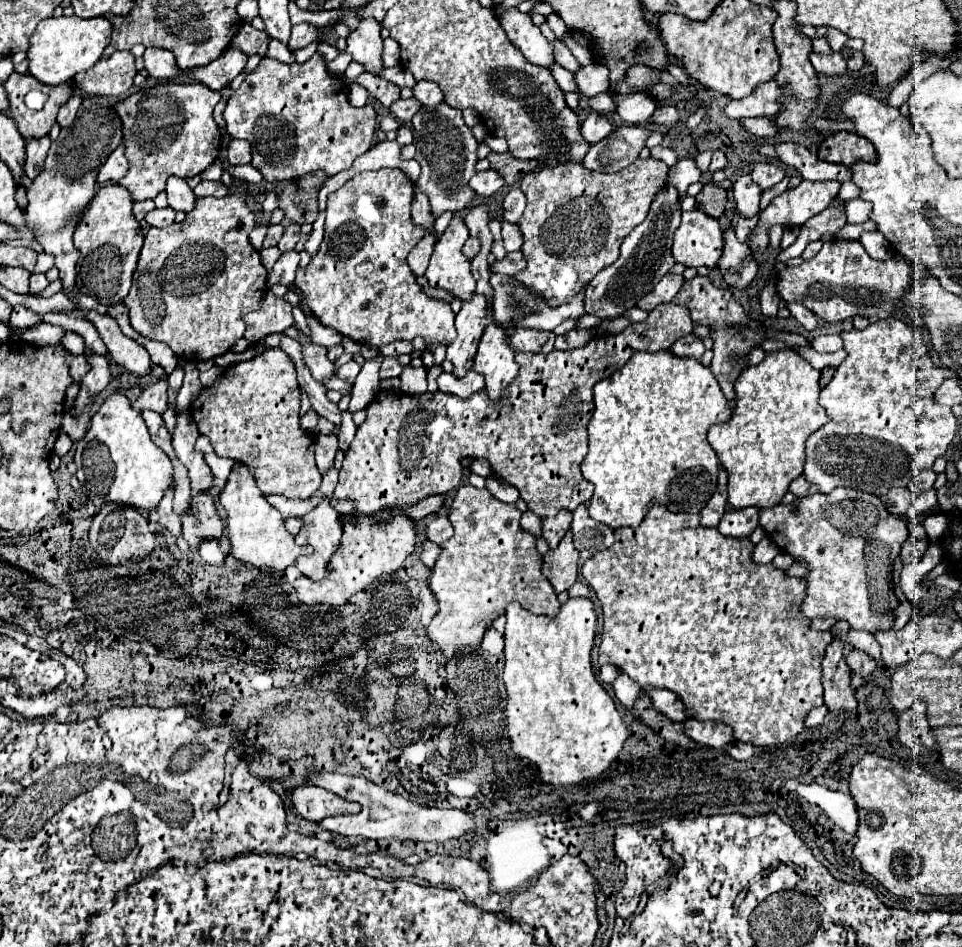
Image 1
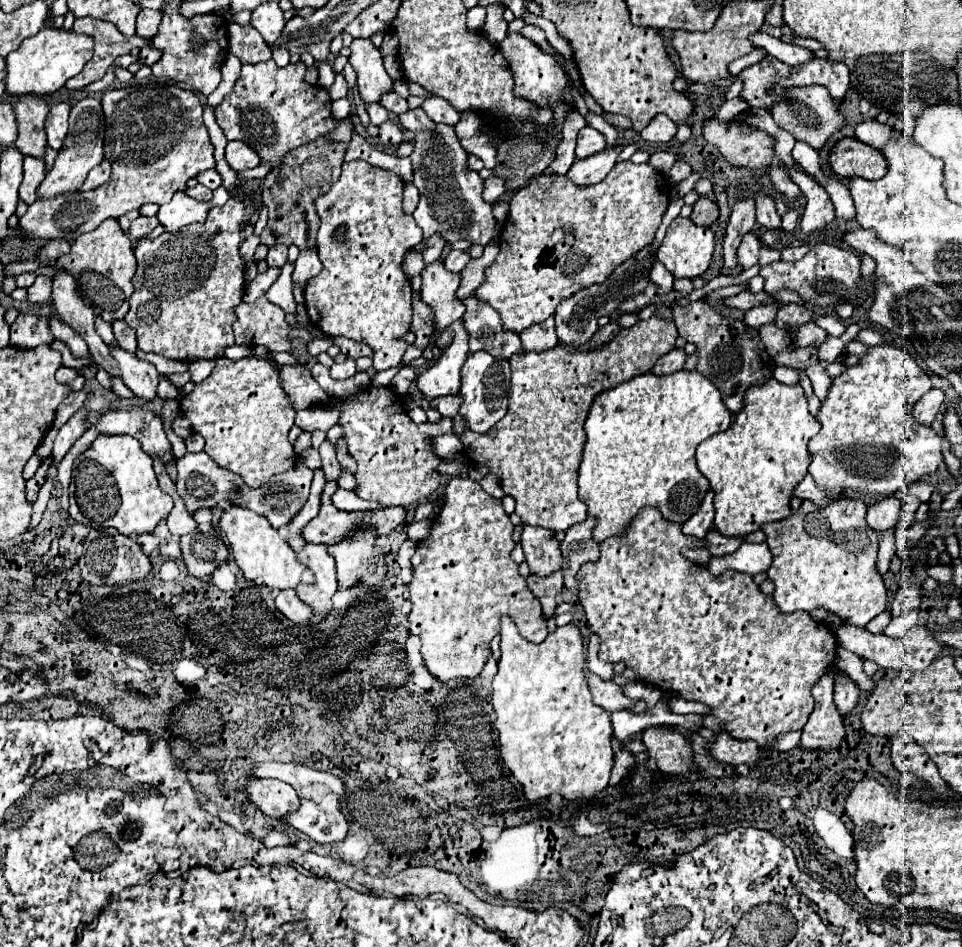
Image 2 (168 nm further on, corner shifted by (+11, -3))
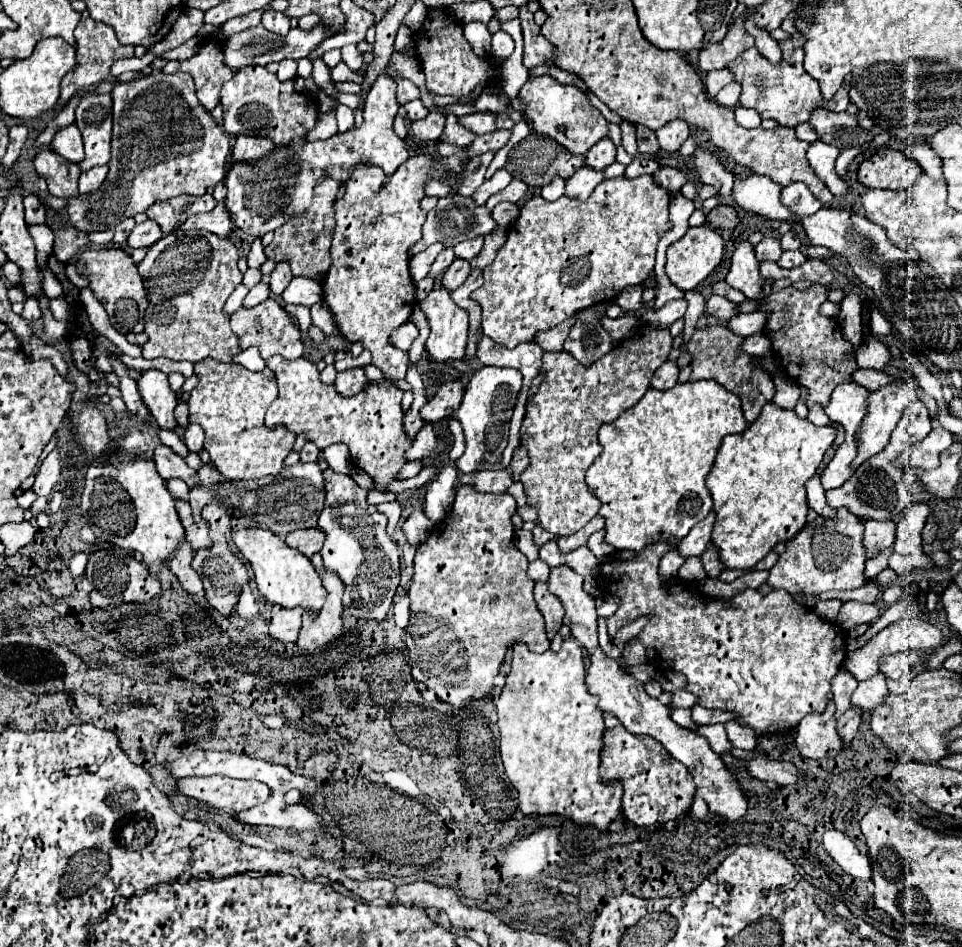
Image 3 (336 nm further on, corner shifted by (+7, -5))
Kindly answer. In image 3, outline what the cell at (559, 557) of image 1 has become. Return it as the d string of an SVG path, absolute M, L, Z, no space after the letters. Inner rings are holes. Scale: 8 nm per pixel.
M537 582L537 584L535 584L535 600L537 600L537 606L539 606L543 618L545 618L547 638L551 640L551 638L557 634L557 630L561 628L561 624L563 624L561 620L563 620L565 610L563 610L559 598L553 596L553 594L547 590L545 582Z

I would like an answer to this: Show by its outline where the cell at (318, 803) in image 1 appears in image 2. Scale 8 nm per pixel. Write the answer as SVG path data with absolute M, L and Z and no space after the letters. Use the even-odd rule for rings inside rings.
M251 778L247 784L241 786L241 790L245 790L247 800L257 810L261 810L263 814L267 814L271 818L285 816L285 814L299 808L297 792L293 792L293 788L289 784L279 782L279 780L255 780L255 778Z

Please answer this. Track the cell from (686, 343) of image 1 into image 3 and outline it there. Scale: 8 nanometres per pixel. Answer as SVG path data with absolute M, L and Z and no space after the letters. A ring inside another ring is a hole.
M665 362L663 366L659 366L655 370L655 376L651 380L651 388L667 390L667 388L671 388L671 386L677 384L677 378L679 378L679 366L677 366L677 362Z

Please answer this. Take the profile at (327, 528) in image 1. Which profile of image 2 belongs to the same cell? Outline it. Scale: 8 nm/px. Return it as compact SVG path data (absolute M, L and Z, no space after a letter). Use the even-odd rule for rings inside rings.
M307 544L297 556L301 564L305 564L313 572L315 584L299 584L295 592L307 606L311 606L313 610L311 622L319 624L325 616L329 616L333 608L331 598L337 592L335 560L333 556L329 556L325 544L317 544L317 546Z

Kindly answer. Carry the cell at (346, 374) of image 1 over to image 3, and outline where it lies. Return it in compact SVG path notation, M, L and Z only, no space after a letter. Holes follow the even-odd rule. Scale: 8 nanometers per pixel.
M351 368L351 370L339 372L337 380L335 380L335 388L341 396L355 396L365 386L367 386L367 380L365 380L365 374L361 368Z

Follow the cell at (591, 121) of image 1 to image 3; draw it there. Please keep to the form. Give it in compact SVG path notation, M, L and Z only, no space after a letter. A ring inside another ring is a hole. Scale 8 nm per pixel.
M601 138L599 142L595 142L585 154L585 164L595 170L605 170L613 162L615 162L615 144L609 138Z

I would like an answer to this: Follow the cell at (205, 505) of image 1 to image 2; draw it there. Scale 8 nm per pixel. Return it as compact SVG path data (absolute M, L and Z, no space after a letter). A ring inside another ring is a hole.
M199 508L193 518L197 522L197 530L181 536L183 562L191 576L207 580L221 564L227 562L229 550L223 540L217 538L217 532L211 524L211 510Z

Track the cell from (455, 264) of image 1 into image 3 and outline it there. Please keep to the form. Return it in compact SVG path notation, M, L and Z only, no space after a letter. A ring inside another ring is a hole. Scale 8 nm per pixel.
M435 286L427 294L427 298L419 302L419 308L423 310L423 314L427 316L429 326L431 326L431 334L427 338L429 360L447 362L447 360L463 358L465 348L467 348L467 336L469 336L469 318L467 318L467 312L453 302L451 290L447 290L445 286Z

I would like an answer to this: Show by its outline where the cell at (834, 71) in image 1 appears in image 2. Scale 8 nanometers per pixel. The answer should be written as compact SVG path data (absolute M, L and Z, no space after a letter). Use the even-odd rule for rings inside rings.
M763 32L751 34L749 40L751 40L753 48L763 48L767 54L771 54L773 58L777 58L783 64L789 64L789 66L797 66L797 64L813 60L813 52L811 50L795 46L795 44L783 44L781 40L773 38L769 34L763 34Z

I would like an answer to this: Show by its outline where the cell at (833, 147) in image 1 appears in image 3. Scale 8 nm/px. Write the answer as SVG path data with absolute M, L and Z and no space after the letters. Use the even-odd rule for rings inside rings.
M879 148L857 168L857 178L867 188L905 190L919 178L919 174L921 168L917 162L893 148Z

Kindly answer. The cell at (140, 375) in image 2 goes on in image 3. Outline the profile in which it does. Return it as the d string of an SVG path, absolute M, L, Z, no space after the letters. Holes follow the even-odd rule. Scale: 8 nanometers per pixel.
M143 370L141 376L137 378L137 386L145 406L155 416L157 424L161 428L173 430L177 424L173 418L173 410L177 406L177 394L169 388L167 374L159 370Z

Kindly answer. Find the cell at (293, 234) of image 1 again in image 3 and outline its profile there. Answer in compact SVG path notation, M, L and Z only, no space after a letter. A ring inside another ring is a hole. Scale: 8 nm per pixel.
M277 262L275 270L271 272L271 292L275 296L281 296L281 292L285 290L285 286L289 284L289 280L293 278L291 274L291 268L289 268L289 262Z

